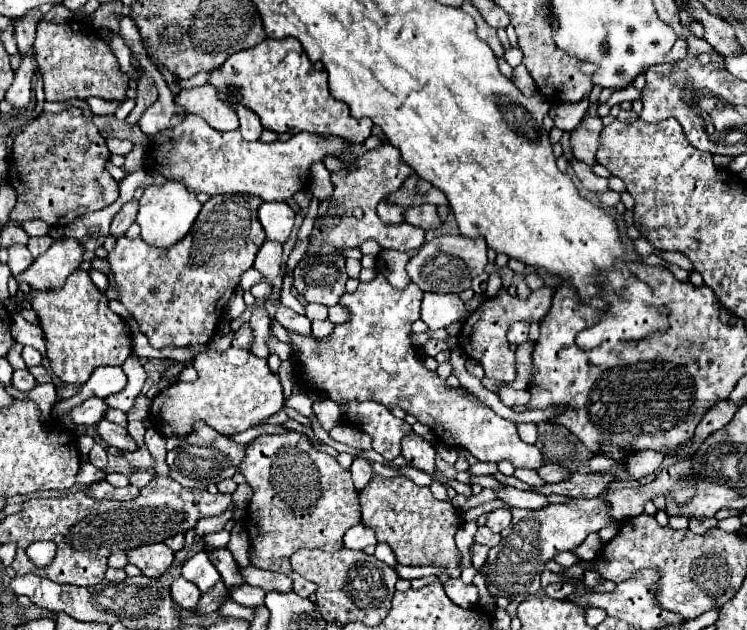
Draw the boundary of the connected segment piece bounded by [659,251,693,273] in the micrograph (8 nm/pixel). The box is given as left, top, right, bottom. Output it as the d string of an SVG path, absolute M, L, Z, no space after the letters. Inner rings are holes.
M661 251L659 253L667 263L671 263L671 265L679 265L681 269L685 269L687 273L691 273L693 271L693 263L683 255L683 253L673 253L673 251Z

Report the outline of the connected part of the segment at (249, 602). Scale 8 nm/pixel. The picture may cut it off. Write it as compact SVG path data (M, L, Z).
M241 585L237 589L233 589L229 593L229 597L233 597L235 601L239 601L239 604L246 606L258 606L264 602L264 595L261 589L257 587L251 587L251 585Z

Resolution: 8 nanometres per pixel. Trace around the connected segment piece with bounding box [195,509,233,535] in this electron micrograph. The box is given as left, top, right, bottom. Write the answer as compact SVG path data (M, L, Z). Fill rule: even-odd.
M228 509L219 516L200 519L199 523L197 523L197 527L195 527L195 533L197 533L197 535L207 535L207 533L219 532L232 517L233 510Z

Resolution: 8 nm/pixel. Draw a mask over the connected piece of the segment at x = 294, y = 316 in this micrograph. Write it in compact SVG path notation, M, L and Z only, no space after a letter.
M277 303L275 319L289 331L297 331L299 335L311 335L311 321L305 315L299 315L293 309L285 307L283 303Z

